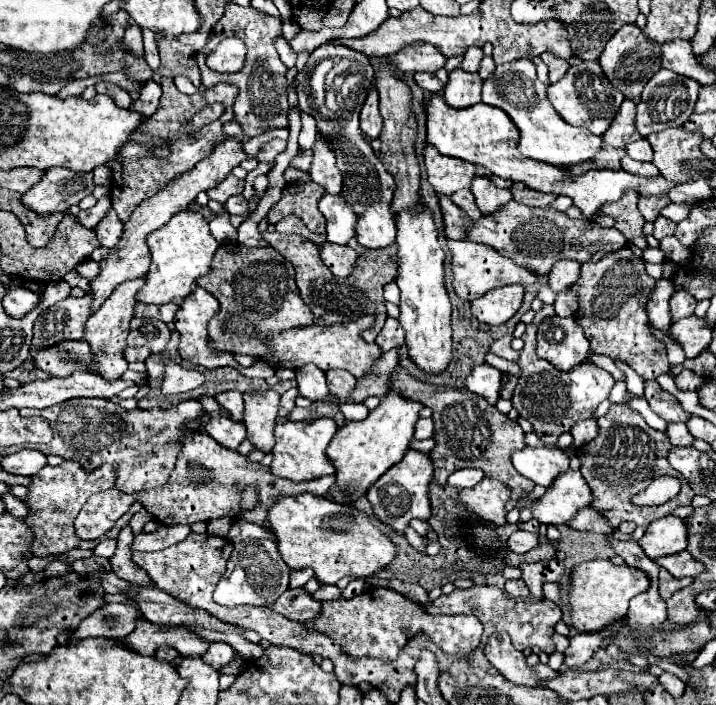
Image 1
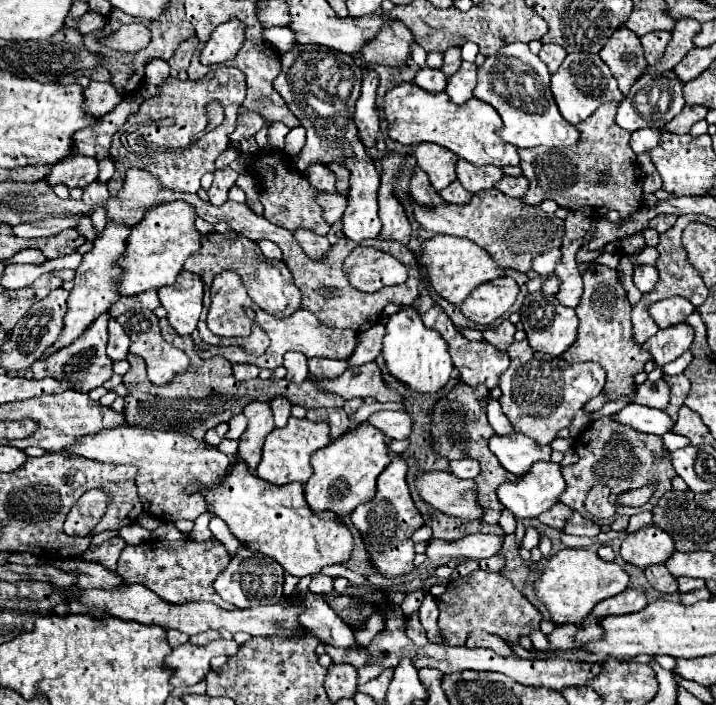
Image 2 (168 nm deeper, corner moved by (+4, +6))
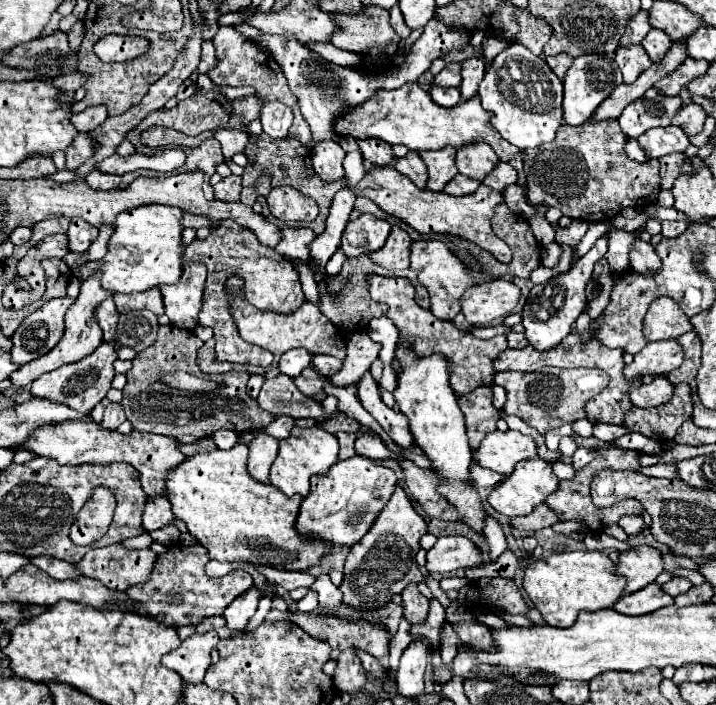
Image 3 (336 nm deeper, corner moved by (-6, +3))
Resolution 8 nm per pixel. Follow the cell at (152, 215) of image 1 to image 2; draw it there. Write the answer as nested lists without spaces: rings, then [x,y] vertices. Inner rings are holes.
[[[110,223],[110,225],[106,225],[106,229],[104,229],[104,233],[100,233],[100,237],[96,237],[94,239],[94,247],[92,247],[92,251],[90,253],[86,253],[84,257],[82,257],[82,263],[80,263],[80,267],[76,269],[76,277],[74,277],[74,287],[72,287],[72,291],[70,291],[70,297],[68,297],[68,311],[66,311],[66,315],[64,315],[64,329],[62,329],[62,333],[60,333],[60,337],[48,347],[48,351],[44,351],[44,355],[40,357],[40,359],[44,359],[44,357],[48,357],[48,355],[52,355],[52,353],[56,353],[58,349],[62,349],[62,347],[68,347],[68,345],[72,345],[72,341],[76,341],[76,337],[80,337],[82,333],[84,333],[84,329],[88,329],[88,325],[92,325],[92,321],[98,317],[98,315],[102,315],[102,313],[106,313],[108,309],[110,309],[110,305],[120,297],[118,295],[118,291],[116,291],[116,285],[112,283],[112,279],[114,277],[118,277],[122,271],[114,265],[114,261],[124,253],[124,247],[126,247],[126,237],[128,237],[128,233],[130,233],[130,225],[116,225],[116,223]]]

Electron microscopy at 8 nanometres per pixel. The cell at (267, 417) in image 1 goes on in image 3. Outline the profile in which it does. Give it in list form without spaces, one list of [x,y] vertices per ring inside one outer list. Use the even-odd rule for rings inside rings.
[[[256,430],[254,440],[250,442],[250,456],[248,456],[248,472],[258,482],[268,482],[270,466],[278,454],[278,438]]]

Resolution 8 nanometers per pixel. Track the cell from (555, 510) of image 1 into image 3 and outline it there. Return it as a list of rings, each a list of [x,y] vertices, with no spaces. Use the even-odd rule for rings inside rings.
[[[522,460],[514,470],[514,476],[508,476],[494,488],[488,502],[504,516],[528,516],[558,490],[558,482],[560,480],[546,460]]]

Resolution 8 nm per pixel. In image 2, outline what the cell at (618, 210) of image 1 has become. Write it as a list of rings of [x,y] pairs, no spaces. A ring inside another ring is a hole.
[[[606,101],[606,105],[600,105],[600,109],[596,109],[588,121],[576,125],[580,131],[578,145],[568,149],[548,149],[542,145],[536,149],[520,149],[520,167],[528,179],[528,193],[522,197],[522,201],[528,205],[540,205],[552,197],[552,201],[556,201],[560,207],[582,211],[588,219],[600,219],[612,209],[616,209],[622,219],[638,211],[644,199],[644,171],[640,169],[636,153],[628,143],[630,133],[620,129],[614,121],[616,109],[616,101]],[[602,175],[608,175],[604,185]]]

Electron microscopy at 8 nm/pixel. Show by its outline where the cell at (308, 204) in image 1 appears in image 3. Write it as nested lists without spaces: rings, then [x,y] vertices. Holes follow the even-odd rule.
[[[358,196],[356,198],[354,210],[350,214],[350,220],[356,220],[360,214],[374,214],[378,218],[386,218],[386,212],[378,204],[374,204],[370,198],[366,198],[366,196]]]

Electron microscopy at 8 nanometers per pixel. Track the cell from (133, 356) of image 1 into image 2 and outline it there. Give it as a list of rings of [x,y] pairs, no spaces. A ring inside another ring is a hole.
[[[110,317],[110,321],[108,321],[108,357],[114,361],[126,359],[128,345],[130,345],[130,339],[122,331],[120,323]]]

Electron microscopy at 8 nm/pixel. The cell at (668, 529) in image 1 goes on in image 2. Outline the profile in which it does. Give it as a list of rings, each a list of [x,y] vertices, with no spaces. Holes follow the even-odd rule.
[[[654,525],[626,535],[620,547],[622,559],[640,569],[664,563],[672,553],[674,553],[672,537],[662,529],[656,529]]]

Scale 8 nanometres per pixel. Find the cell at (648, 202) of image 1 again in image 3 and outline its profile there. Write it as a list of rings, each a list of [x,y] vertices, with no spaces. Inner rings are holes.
[[[670,154],[660,158],[660,188],[670,190],[680,172],[690,172],[690,164],[680,164],[682,154]]]

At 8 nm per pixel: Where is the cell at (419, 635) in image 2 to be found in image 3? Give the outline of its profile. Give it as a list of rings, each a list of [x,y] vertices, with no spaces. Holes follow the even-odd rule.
[[[416,584],[406,586],[406,590],[402,592],[402,606],[404,606],[404,618],[410,624],[422,624],[428,618],[428,598],[424,598]]]

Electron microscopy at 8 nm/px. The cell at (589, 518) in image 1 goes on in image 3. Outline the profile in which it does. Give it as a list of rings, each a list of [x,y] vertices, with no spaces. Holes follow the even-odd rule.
[[[540,504],[530,516],[526,518],[512,518],[512,526],[518,530],[540,530],[546,526],[554,526],[558,522],[558,514],[550,510],[546,504]]]

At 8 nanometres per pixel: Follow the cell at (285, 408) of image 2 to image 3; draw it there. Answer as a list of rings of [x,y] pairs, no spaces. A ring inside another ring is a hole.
[[[278,416],[278,420],[274,420],[274,424],[270,424],[268,428],[264,428],[266,432],[270,432],[270,436],[274,436],[274,438],[280,438],[280,440],[284,440],[284,438],[288,438],[288,434],[290,434],[290,430],[294,428],[294,418],[292,416]]]

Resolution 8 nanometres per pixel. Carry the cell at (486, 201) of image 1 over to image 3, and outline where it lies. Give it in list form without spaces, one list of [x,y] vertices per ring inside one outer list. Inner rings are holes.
[[[470,144],[470,148],[462,148],[456,154],[456,168],[460,174],[474,178],[474,180],[484,180],[496,166],[498,166],[498,156],[488,144]]]

